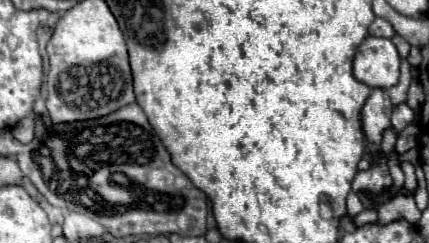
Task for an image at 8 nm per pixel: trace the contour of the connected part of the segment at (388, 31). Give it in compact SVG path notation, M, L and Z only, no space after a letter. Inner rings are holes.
M376 17L374 21L372 21L372 25L370 25L370 35L376 35L376 37L394 37L394 29L392 29L392 25L386 21L386 19L380 19L380 17Z

